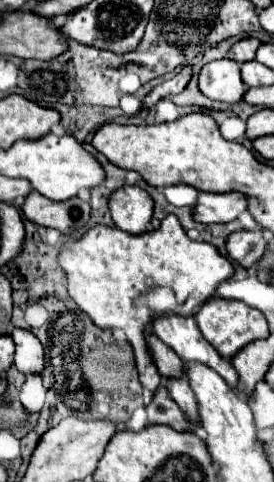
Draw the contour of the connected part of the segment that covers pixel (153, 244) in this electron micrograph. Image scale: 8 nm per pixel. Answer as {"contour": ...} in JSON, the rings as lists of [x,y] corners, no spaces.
{"contour":[[[173,214],[165,216],[157,230],[139,236],[119,228],[95,226],[81,240],[63,246],[59,264],[69,280],[69,296],[77,306],[89,314],[99,328],[119,328],[127,334],[127,340],[135,350],[139,380],[143,388],[149,388],[151,392],[159,388],[161,376],[145,340],[147,330],[139,326],[148,326],[153,320],[141,294],[153,286],[171,286],[176,301],[172,314],[191,316],[193,308],[213,296],[217,286],[235,274],[233,264],[221,256],[213,244],[189,240]]]}

